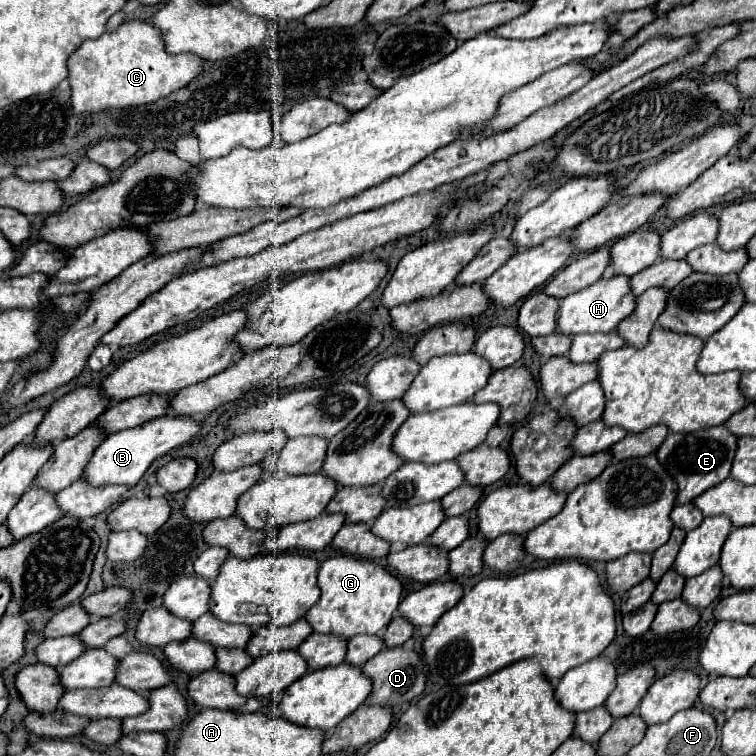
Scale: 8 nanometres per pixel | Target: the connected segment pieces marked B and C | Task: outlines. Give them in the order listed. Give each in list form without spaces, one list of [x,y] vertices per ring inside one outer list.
[[[156,417],[154,421],[148,421],[136,429],[124,429],[120,433],[108,435],[94,451],[92,459],[82,471],[82,481],[86,481],[92,487],[100,485],[136,485],[150,463],[162,455],[166,455],[170,449],[180,447],[182,443],[188,443],[200,429],[200,423],[186,417]]]
[[[128,21],[122,23],[112,33],[102,33],[98,39],[84,41],[82,47],[70,55],[68,59],[68,81],[72,89],[70,103],[74,113],[102,113],[110,109],[140,107],[146,103],[154,103],[176,89],[186,87],[200,71],[202,71],[200,57],[194,57],[192,53],[180,53],[180,55],[164,53],[164,43],[160,39],[160,33],[156,33],[156,29],[148,21]]]

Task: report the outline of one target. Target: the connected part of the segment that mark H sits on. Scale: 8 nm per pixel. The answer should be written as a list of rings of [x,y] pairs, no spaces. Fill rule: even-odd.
[[[612,277],[612,279],[598,279],[594,285],[584,287],[578,293],[572,293],[560,301],[556,331],[562,335],[574,337],[580,333],[610,333],[616,325],[634,311],[634,297],[630,295],[628,277]]]

